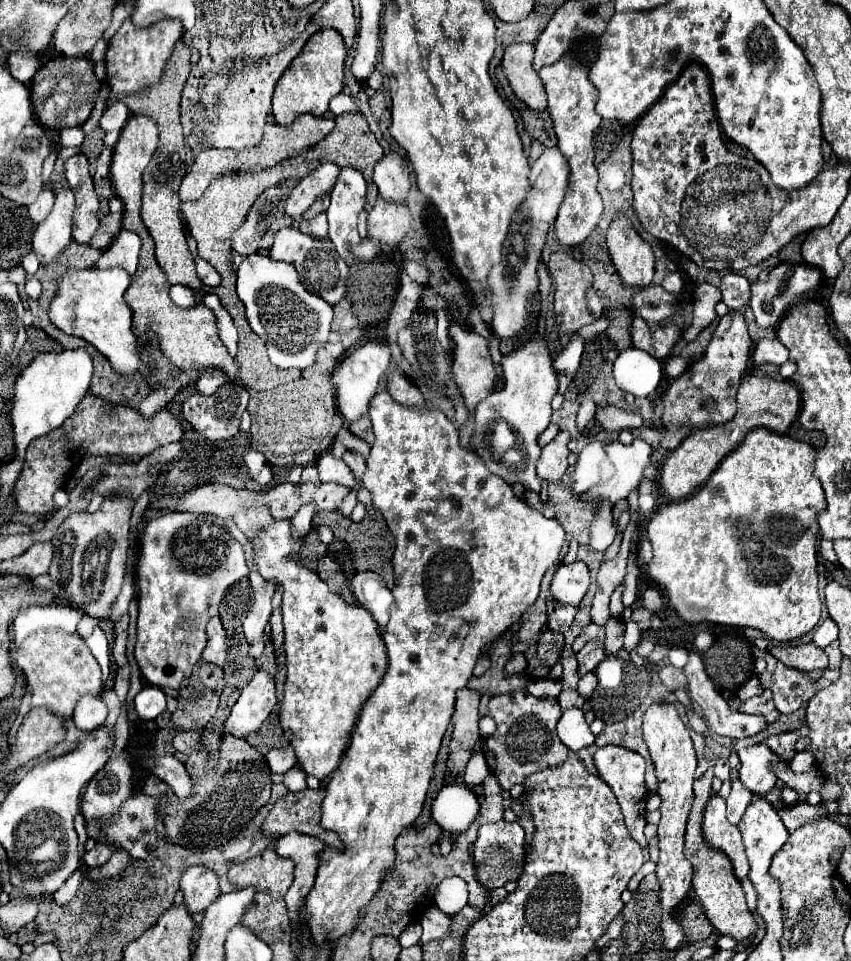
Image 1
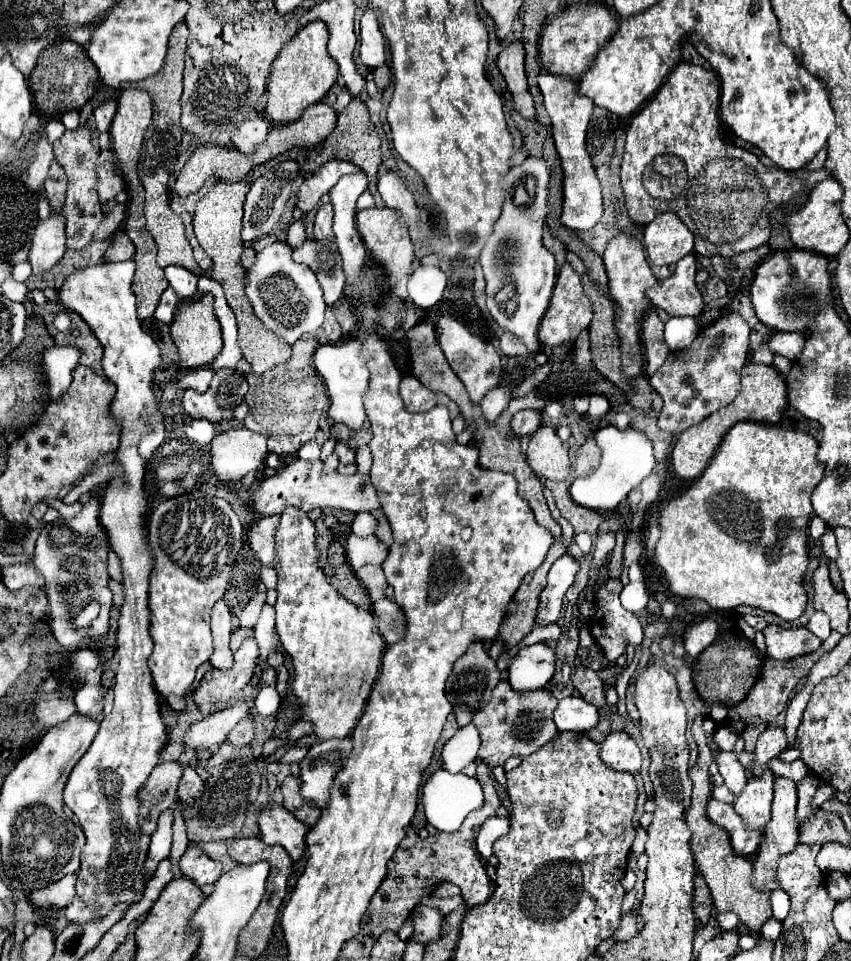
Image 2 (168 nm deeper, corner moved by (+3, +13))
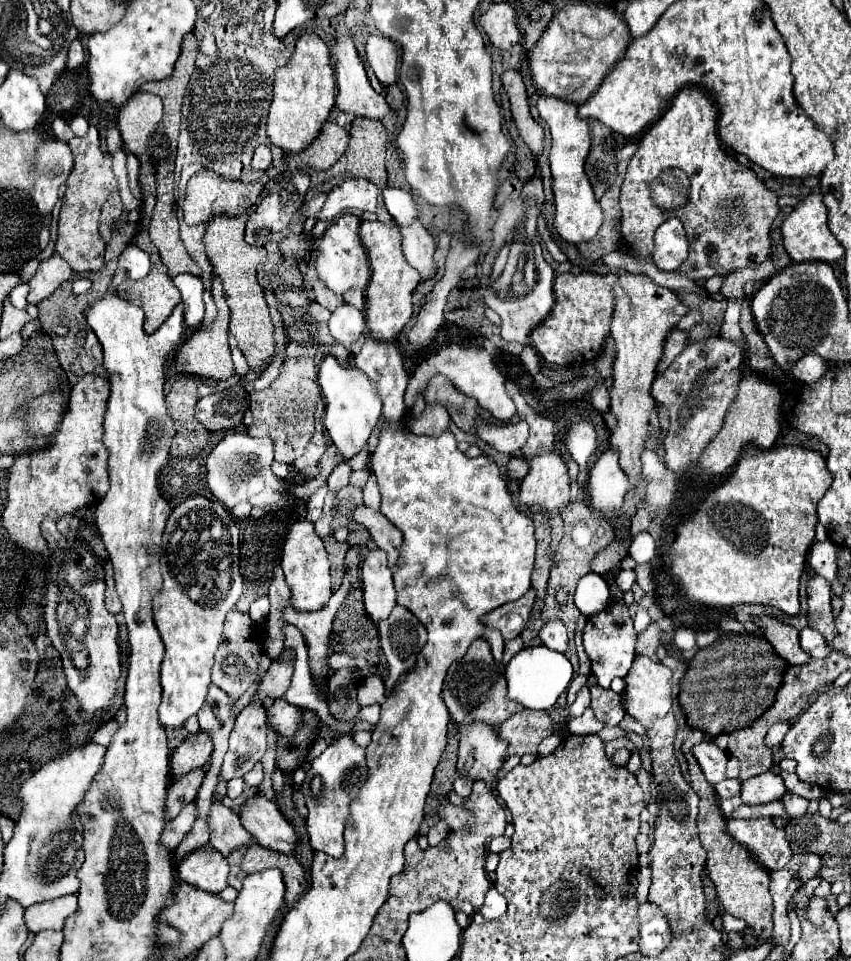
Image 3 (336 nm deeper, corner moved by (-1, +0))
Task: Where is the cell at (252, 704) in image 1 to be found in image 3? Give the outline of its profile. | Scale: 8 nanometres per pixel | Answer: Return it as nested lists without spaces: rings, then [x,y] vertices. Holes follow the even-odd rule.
[[[199,731],[189,735],[171,755],[171,771],[173,777],[181,777],[185,773],[189,773],[191,769],[203,767],[205,763],[209,763],[213,753],[213,739],[209,733]]]

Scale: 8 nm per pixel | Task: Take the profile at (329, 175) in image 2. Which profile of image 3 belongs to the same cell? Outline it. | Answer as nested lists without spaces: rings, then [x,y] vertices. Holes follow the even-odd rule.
[[[345,179],[337,183],[329,193],[327,201],[319,213],[319,221],[331,221],[341,215],[345,209],[375,211],[377,205],[377,187],[365,179]]]

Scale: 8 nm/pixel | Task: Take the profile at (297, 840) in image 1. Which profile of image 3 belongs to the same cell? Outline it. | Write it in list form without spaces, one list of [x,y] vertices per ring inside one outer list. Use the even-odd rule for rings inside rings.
[[[265,797],[249,799],[241,807],[241,823],[261,847],[279,853],[295,851],[297,835],[283,813],[277,809],[275,801],[269,801]]]

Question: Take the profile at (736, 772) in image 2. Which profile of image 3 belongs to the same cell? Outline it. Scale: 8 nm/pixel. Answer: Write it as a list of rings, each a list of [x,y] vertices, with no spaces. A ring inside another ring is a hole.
[[[711,739],[701,741],[699,745],[693,747],[693,755],[697,757],[707,781],[711,785],[727,779],[725,771],[727,771],[727,753],[721,751]]]

